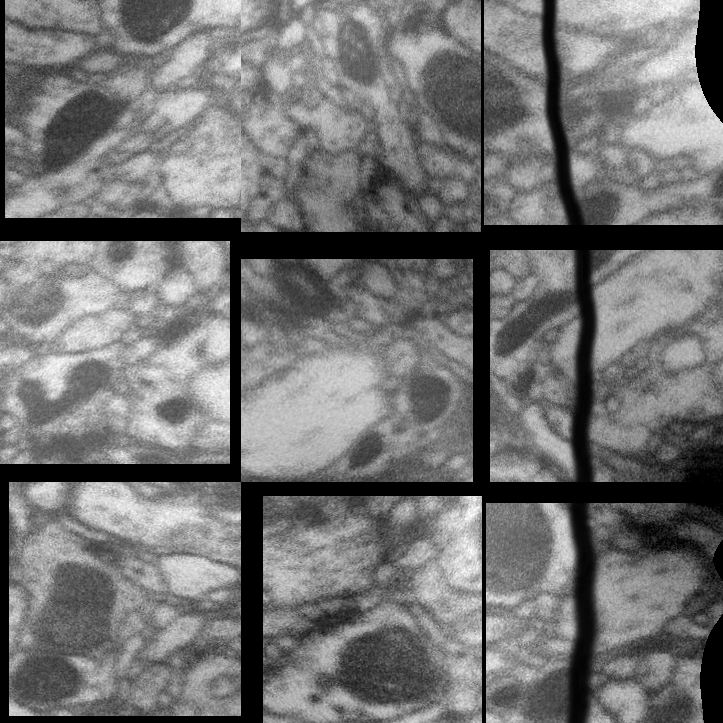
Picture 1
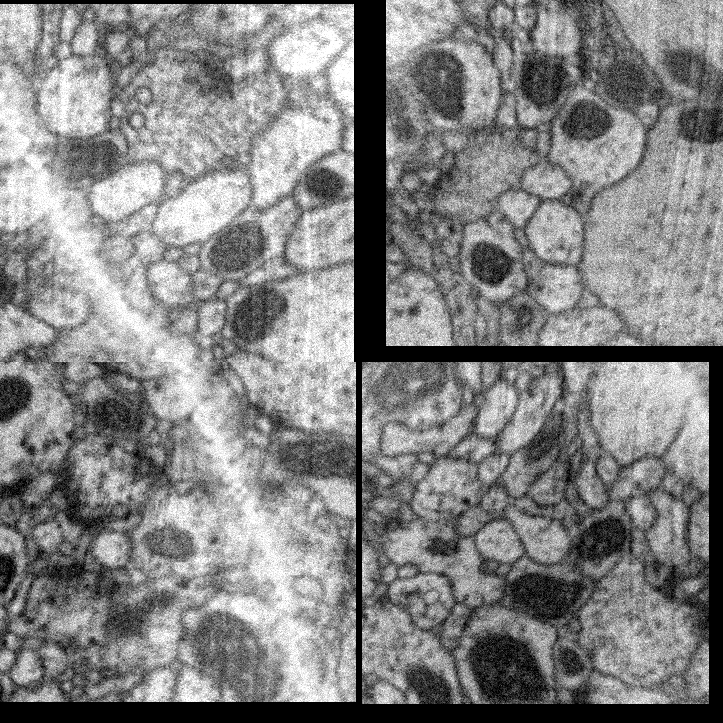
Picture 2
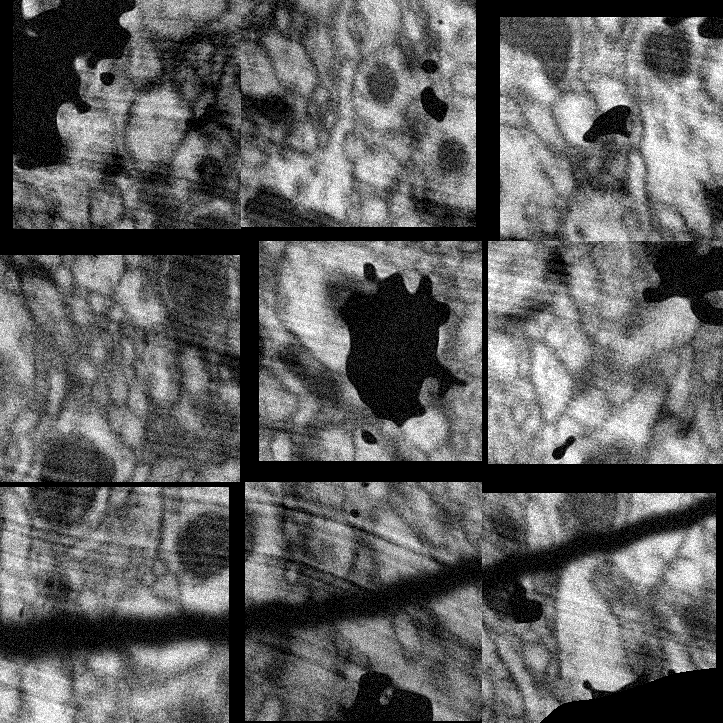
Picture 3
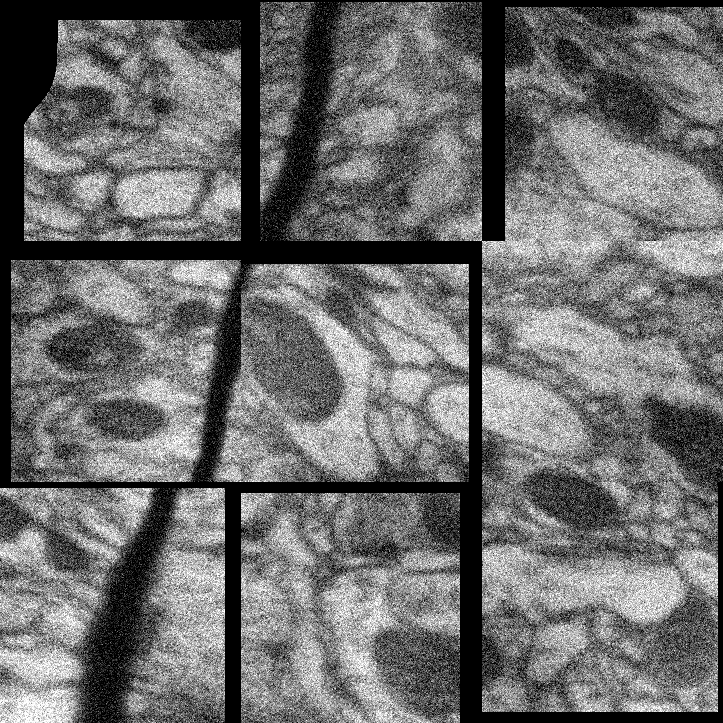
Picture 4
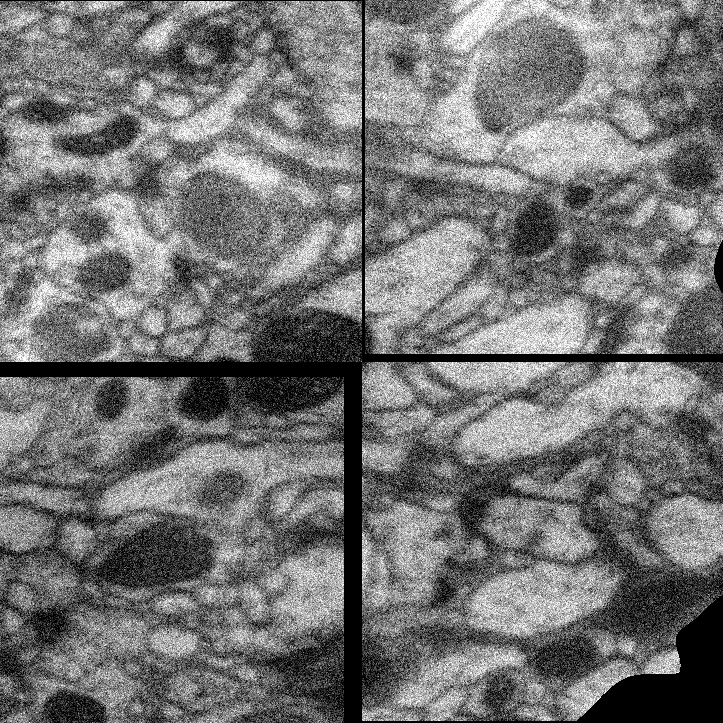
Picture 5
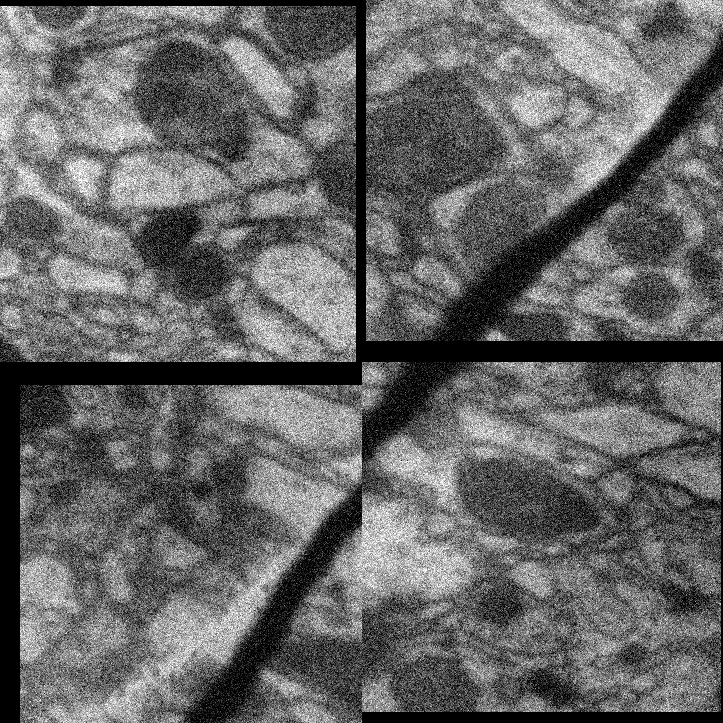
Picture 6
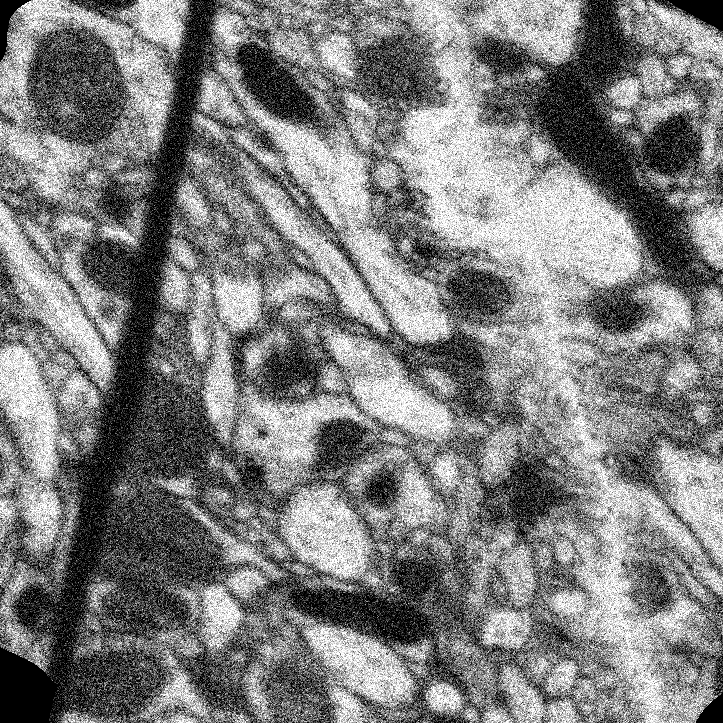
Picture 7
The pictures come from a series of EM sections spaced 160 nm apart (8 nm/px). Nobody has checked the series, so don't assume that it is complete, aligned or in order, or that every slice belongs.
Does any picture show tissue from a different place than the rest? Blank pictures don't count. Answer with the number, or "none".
2

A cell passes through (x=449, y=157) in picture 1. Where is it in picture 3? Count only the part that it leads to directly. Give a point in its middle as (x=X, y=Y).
(x=554, y=385)

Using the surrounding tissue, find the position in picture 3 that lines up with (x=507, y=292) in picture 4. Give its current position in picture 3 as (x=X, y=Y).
(x=291, y=546)

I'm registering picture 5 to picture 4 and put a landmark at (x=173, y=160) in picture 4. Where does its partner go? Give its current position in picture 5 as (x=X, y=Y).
(x=43, y=568)

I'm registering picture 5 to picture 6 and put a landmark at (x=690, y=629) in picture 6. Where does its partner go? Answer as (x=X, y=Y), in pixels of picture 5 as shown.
(x=8, y=676)

